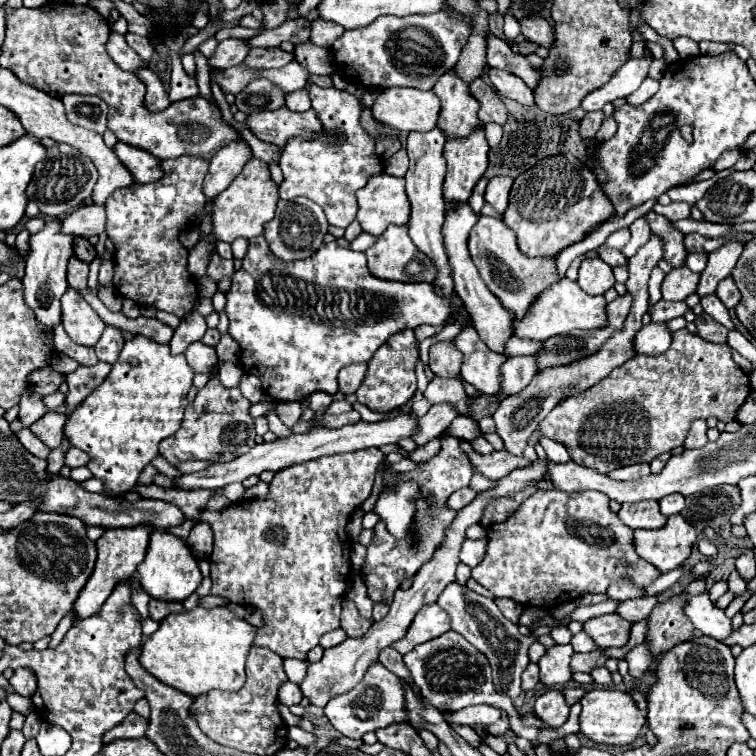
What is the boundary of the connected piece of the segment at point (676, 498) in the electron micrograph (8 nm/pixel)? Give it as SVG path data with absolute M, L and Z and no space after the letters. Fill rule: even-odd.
M670 494L660 500L660 512L664 516L678 514L682 508L684 508L684 496L680 496L680 494Z

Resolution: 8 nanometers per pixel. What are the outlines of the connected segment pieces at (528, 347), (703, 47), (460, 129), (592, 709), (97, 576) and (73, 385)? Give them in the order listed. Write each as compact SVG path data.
M512 336L512 340L508 340L506 348L504 348L504 356L510 358L514 354L518 356L530 356L534 352L538 352L542 346L542 342L536 342L536 340L522 340L522 338L516 338Z
M701 41L699 48L702 54L722 54L722 52L731 51L729 44L712 41Z
M454 68L452 72L440 76L432 92L440 98L442 104L438 128L444 130L448 138L468 136L470 130L474 130L480 124L480 104L474 96L468 96L468 82L462 80Z
M590 690L582 698L580 732L596 744L630 744L646 724L646 712L638 710L632 696L620 690Z
M136 526L136 528L114 528L114 530L106 530L96 540L98 560L96 560L96 566L94 566L94 572L92 572L88 584L82 588L80 596L76 598L74 622L90 618L94 612L98 612L102 608L102 604L106 602L106 598L110 596L110 592L114 590L114 586L120 580L128 580L136 572L136 566L144 560L150 532L152 532L152 528L142 528L142 526Z
M98 362L94 366L80 366L76 372L68 374L66 376L66 382L68 382L68 396L66 396L66 404L68 404L68 412L70 414L76 404L80 404L86 396L90 396L94 392L94 388L98 384L102 384L102 380L108 376L108 372L112 370L110 364L104 364L104 362Z

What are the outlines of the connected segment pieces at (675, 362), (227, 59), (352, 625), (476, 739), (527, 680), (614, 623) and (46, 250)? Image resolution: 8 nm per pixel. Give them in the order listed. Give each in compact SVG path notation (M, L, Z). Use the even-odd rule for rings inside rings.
M682 328L672 334L668 352L660 356L634 356L620 368L612 370L610 376L606 376L602 382L554 406L550 414L540 422L538 430L542 436L564 444L576 464L584 464L586 468L596 468L596 472L608 474L620 466L652 462L656 456L682 446L690 424L698 418L716 416L718 422L734 422L736 412L748 396L750 378L732 360L730 344L714 344Z
M226 38L224 42L218 44L218 50L216 50L214 58L208 60L208 64L214 66L216 70L238 66L238 64L244 62L244 58L248 56L250 50L252 48L248 48L248 40L244 40L244 38Z
M345 598L342 601L342 611L340 616L341 628L350 636L350 638L360 638L368 632L368 628L372 626L372 620L364 620L358 614L356 604Z
M450 724L450 726L452 726L452 728L454 728L454 730L456 730L456 732L458 732L462 738L466 738L466 740L468 740L468 742L470 742L470 744L476 748L476 750L480 748L482 738L480 738L480 736L478 736L478 734L476 734L476 732L474 732L470 726L456 726L456 724Z
M528 664L524 674L522 674L522 688L524 690L534 690L536 684L540 682L540 672L538 672L538 664Z
M618 614L596 616L584 622L584 632L602 648L624 646L630 634L630 622Z
M60 220L46 222L44 230L34 234L30 238L30 254L26 258L26 276L24 276L24 302L32 308L36 314L36 322L46 328L48 334L52 334L52 328L56 324L62 324L60 320L60 298L68 290L66 282L66 264L72 254L72 236L66 236L60 232Z

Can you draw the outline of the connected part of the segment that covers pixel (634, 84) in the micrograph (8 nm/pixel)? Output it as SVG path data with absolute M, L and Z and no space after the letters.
M644 56L644 58L632 58L630 62L626 62L608 84L604 84L602 88L590 92L584 100L582 100L582 108L586 112L594 112L594 110L602 110L602 106L606 102L612 102L616 98L624 98L630 96L640 84L642 80L648 76L648 68L652 64L652 56Z

